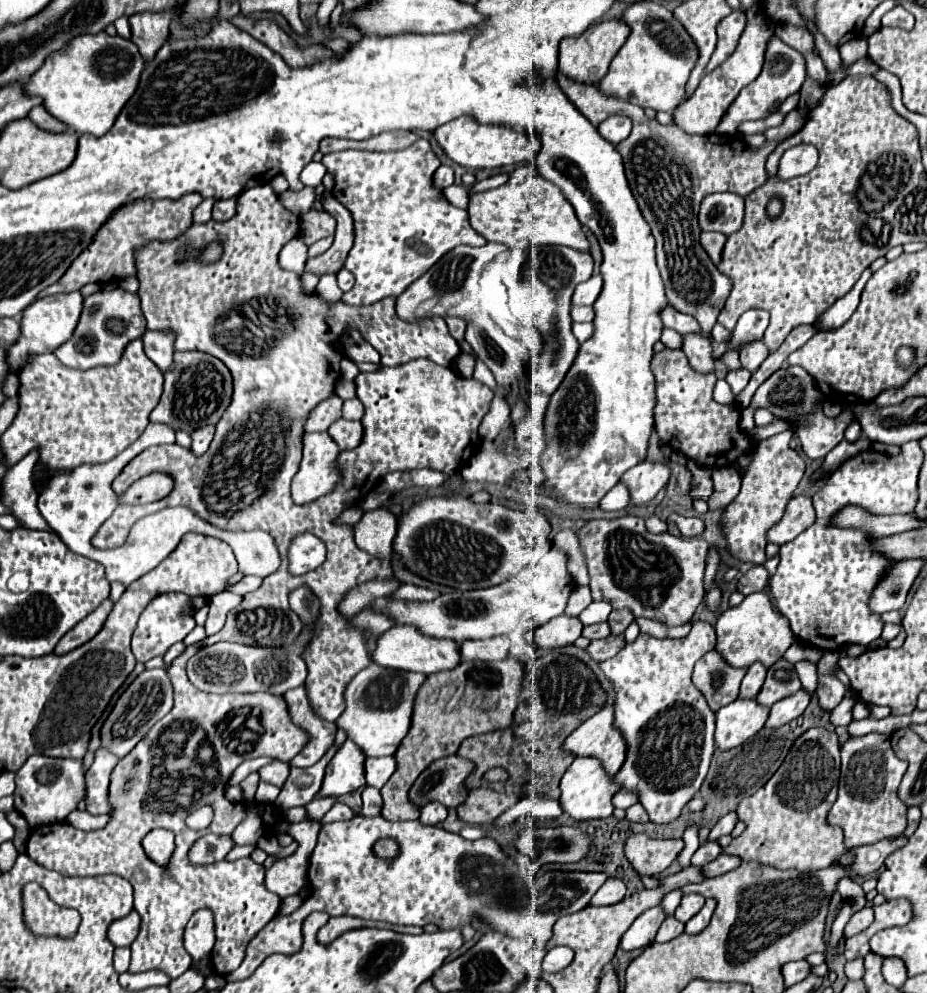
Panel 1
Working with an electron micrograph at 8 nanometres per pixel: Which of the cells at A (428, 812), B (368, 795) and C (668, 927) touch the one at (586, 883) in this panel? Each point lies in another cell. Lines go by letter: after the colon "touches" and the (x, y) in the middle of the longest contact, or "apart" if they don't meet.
A: touches (426, 824)
B: touches (369, 816)
C: apart

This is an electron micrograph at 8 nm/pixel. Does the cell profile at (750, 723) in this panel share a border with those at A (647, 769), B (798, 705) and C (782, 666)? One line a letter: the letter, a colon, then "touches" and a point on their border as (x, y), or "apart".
A: touches (714, 731)
B: touches (766, 720)
C: touches (760, 704)

